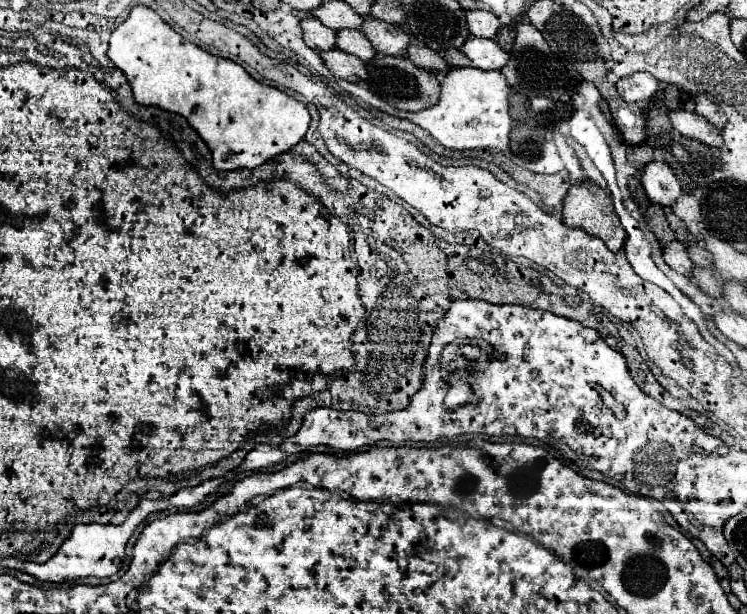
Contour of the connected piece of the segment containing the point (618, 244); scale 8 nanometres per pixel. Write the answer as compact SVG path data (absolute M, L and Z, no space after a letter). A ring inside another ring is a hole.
M590 180L576 184L568 190L568 194L564 198L564 206L562 206L562 222L568 228L580 228L590 236L602 238L604 244L608 246L608 250L612 250L612 252L618 252L624 244L626 234L624 234L624 228L620 226L620 220L612 208L612 198L606 196L606 192Z

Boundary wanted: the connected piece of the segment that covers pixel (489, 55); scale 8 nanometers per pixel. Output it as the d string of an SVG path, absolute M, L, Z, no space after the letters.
M470 36L464 42L462 52L466 54L466 58L470 58L474 68L482 68L482 70L500 70L502 66L506 66L508 60L508 54L494 40L488 38Z

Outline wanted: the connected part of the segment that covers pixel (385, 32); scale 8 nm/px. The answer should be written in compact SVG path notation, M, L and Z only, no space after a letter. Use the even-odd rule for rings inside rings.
M366 18L360 26L362 34L372 42L378 54L392 54L392 56L406 56L406 44L410 38L394 24L386 24L376 18Z

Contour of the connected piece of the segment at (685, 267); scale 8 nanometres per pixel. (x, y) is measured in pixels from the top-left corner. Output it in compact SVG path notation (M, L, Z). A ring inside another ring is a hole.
M674 240L674 242L670 242L670 244L664 246L662 258L664 258L666 264L668 264L670 268L674 268L676 272L680 272L680 274L684 274L684 276L690 276L694 264L692 264L692 260L690 260L684 244L680 244L678 240Z

